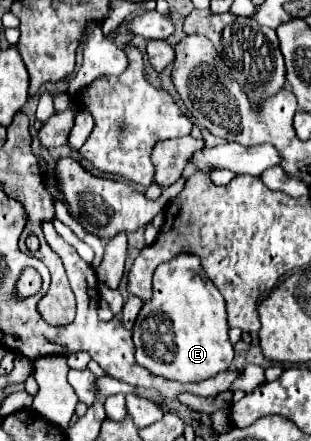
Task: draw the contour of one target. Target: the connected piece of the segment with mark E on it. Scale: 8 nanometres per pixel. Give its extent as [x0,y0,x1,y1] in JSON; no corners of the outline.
[132,254,234,384]

